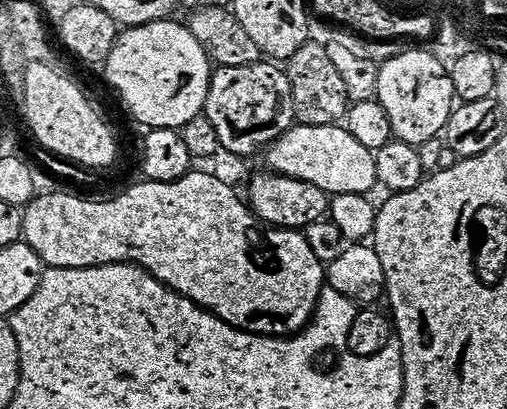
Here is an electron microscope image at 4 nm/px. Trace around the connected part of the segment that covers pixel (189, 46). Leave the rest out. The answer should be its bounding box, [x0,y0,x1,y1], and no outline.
[102,21,214,131]

